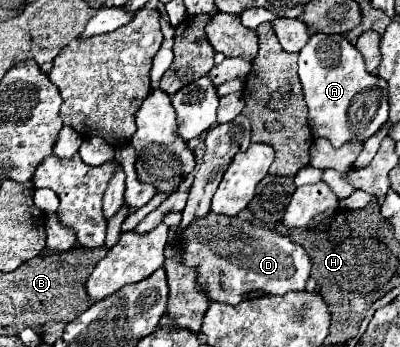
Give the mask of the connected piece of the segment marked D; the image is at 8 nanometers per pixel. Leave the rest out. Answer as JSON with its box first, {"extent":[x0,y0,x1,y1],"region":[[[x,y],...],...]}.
{"extent":[178,213,312,305],"region":[[[208,213],[204,219],[194,221],[178,243],[184,249],[186,265],[198,269],[198,283],[203,291],[210,299],[228,305],[240,303],[244,293],[256,289],[270,295],[304,291],[312,273],[312,261],[300,245],[292,243],[286,235],[250,225],[238,217]]]}

